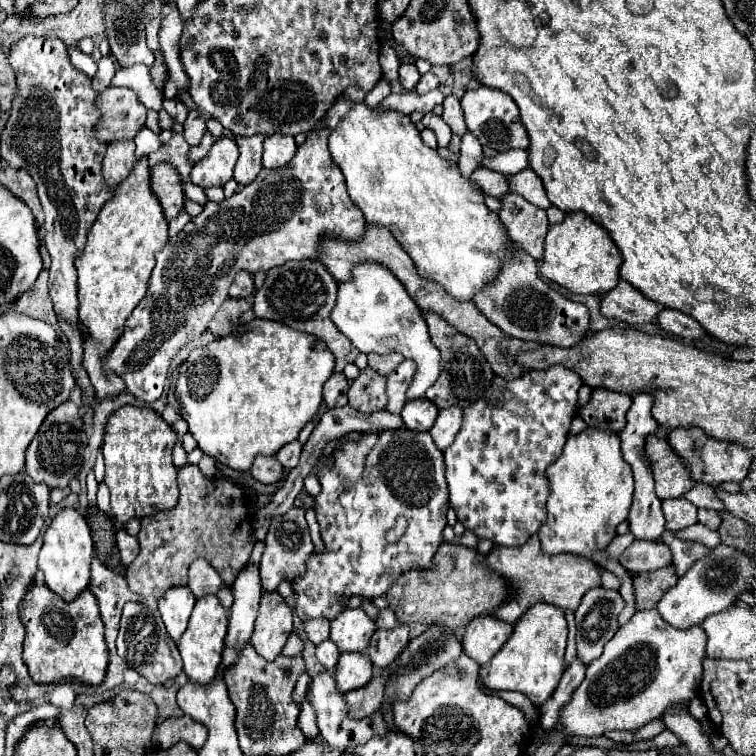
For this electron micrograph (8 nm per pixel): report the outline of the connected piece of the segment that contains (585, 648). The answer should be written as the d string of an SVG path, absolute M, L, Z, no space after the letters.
M592 588L576 608L578 658L586 664L602 654L604 644L618 632L618 614L626 602L616 590Z

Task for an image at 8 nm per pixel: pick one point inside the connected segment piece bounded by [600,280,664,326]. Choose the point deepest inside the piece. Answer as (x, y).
(624, 303)

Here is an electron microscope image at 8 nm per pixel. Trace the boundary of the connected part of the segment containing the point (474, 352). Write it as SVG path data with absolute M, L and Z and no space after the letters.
M426 316L426 324L430 328L430 338L432 344L440 350L442 358L440 358L440 376L438 380L426 390L426 398L436 404L436 408L468 408L470 404L474 404L474 400L478 400L478 396L482 396L486 392L486 388L490 388L492 384L492 368L486 362L486 358L482 356L482 352L478 350L478 346L474 344L474 340L460 336L460 332L454 332L454 328L450 328L444 320L438 320L438 316Z

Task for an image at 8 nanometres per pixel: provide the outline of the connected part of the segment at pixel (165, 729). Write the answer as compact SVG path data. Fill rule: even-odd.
M180 716L180 718L168 718L162 724L158 724L154 728L152 742L156 748L166 750L182 740L188 742L192 748L200 750L202 744L206 742L206 736L208 730L200 722L190 720L190 716Z

